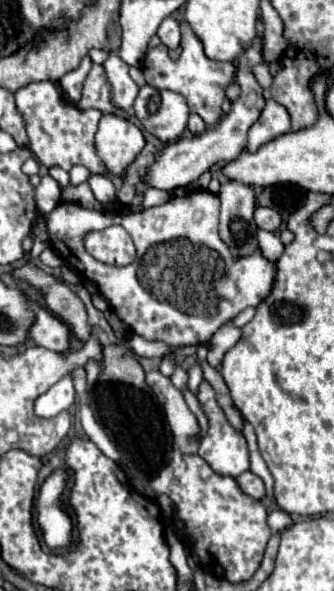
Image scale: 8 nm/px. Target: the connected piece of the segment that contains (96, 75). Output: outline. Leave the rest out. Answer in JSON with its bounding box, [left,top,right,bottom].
[77,64,127,118]

